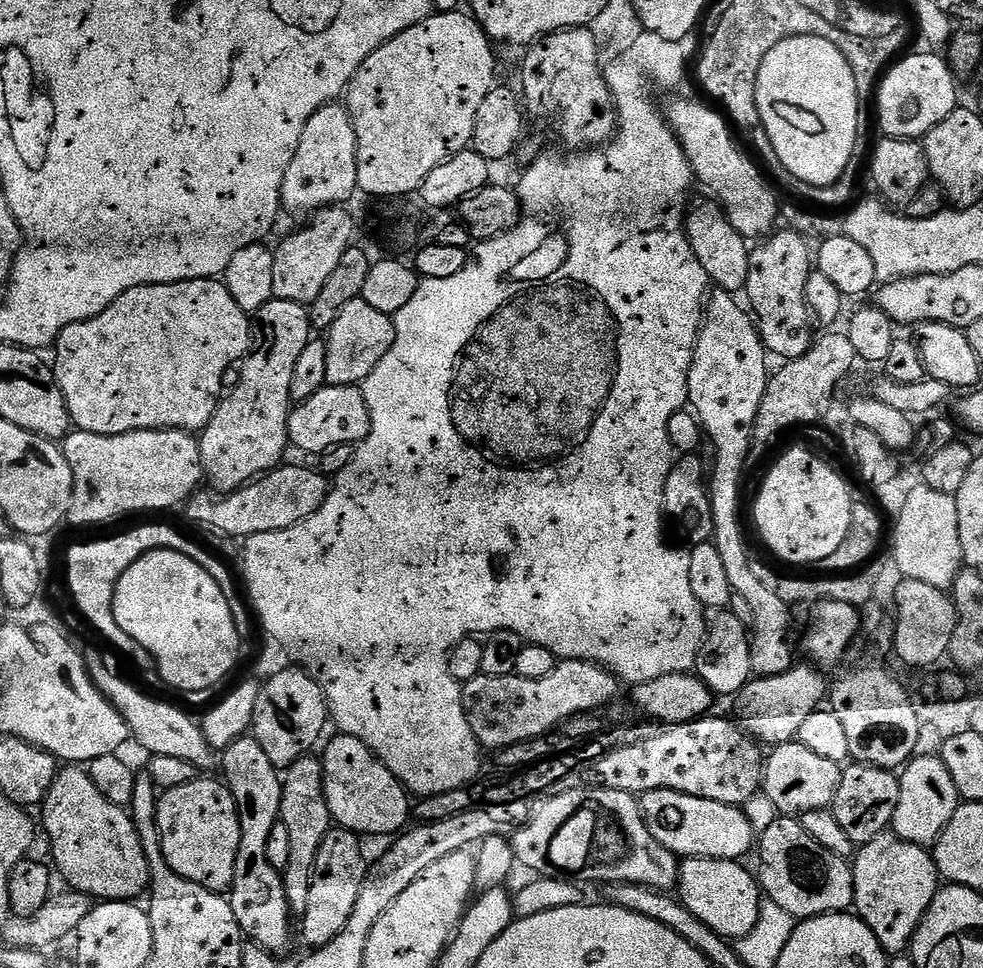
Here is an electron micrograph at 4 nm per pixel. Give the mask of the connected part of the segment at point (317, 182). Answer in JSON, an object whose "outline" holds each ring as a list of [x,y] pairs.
{"outline":[[[333,102],[322,106],[306,122],[306,130],[302,130],[302,138],[298,142],[298,150],[294,150],[294,158],[286,169],[286,178],[282,178],[280,202],[285,213],[293,212],[296,216],[308,216],[320,211],[321,208],[344,206],[352,195],[357,195],[358,162],[356,161],[356,135],[354,122],[350,118],[347,107],[343,103]]]}

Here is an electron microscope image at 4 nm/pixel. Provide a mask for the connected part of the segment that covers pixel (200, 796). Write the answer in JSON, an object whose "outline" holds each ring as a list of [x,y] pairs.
{"outline":[[[197,778],[186,786],[167,789],[159,797],[156,821],[164,861],[182,878],[223,893],[231,889],[234,878],[240,823],[232,793],[216,780]]]}

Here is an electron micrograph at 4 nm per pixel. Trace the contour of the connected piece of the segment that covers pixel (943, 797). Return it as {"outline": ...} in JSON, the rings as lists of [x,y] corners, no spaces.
{"outline":[[[915,755],[904,765],[899,777],[898,806],[894,810],[891,831],[900,840],[917,844],[919,848],[935,845],[936,839],[942,830],[946,830],[950,818],[954,818],[962,803],[958,790],[954,790],[950,770],[946,770],[939,756]]]}

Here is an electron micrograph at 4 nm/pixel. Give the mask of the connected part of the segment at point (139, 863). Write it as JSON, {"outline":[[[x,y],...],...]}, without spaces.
{"outline":[[[68,766],[64,769],[57,771],[56,780],[50,786],[48,796],[44,799],[42,811],[44,811],[44,828],[42,824],[42,832],[48,835],[48,840],[52,843],[52,856],[56,859],[55,871],[61,872],[64,875],[64,880],[68,883],[69,889],[77,892],[85,892],[88,896],[95,898],[97,901],[103,902],[106,900],[127,900],[129,902],[135,901],[136,896],[145,895],[146,889],[149,887],[150,881],[148,878],[148,863],[146,862],[146,854],[142,854],[142,842],[136,833],[136,827],[132,821],[131,815],[125,809],[114,806],[114,802],[110,802],[106,798],[102,798],[102,793],[98,791],[98,786],[94,786],[94,782],[89,778],[87,771],[80,766]]]}

